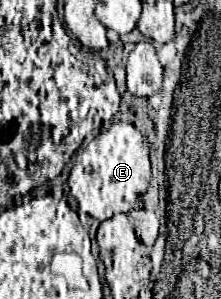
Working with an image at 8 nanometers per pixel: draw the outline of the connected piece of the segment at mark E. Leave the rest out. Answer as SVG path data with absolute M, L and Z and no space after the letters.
M116 121L110 129L96 135L88 147L78 152L68 177L70 195L78 201L82 213L104 221L116 213L128 213L136 207L150 183L150 159L146 137L130 123Z

